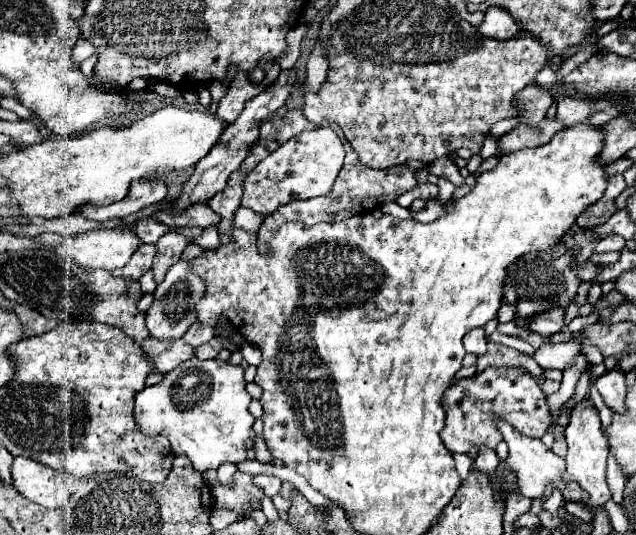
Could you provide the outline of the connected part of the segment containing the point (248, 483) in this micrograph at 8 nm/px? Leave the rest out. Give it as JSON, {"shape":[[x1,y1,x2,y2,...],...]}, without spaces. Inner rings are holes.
{"shape":[[236,471,236,475,234,475,234,489,228,489,216,481,212,485,212,495,214,495,216,507,232,509,240,515,244,511,256,509,250,505,250,501,260,501,264,497,264,493,252,485,252,475,242,473,242,471]]}

